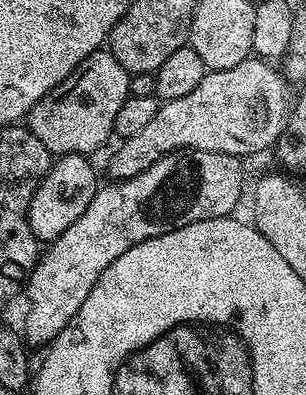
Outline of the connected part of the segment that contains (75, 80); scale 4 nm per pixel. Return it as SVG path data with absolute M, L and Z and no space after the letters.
M110 50L94 51L61 85L57 85L25 116L25 126L49 149L52 156L90 156L107 138L112 138L117 121L117 112L125 105L131 94L131 72L121 66Z

